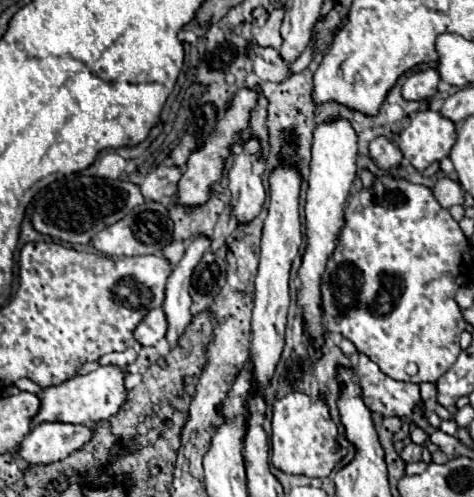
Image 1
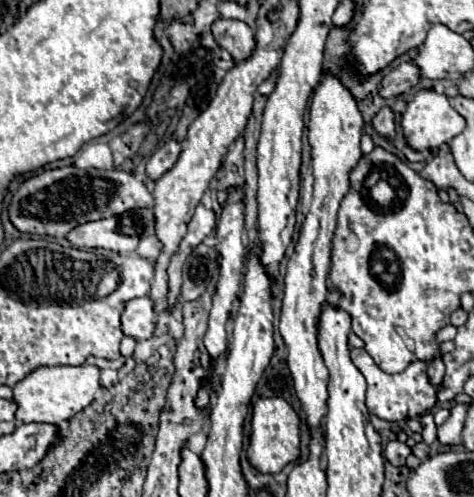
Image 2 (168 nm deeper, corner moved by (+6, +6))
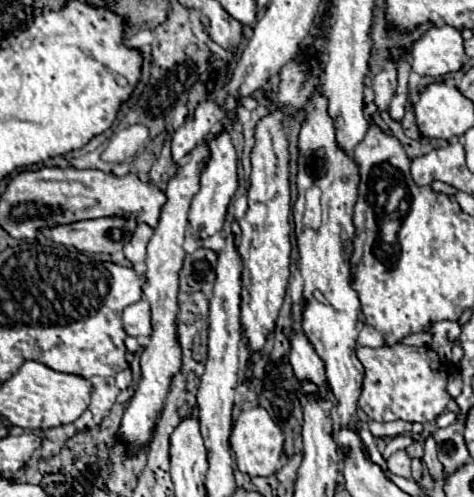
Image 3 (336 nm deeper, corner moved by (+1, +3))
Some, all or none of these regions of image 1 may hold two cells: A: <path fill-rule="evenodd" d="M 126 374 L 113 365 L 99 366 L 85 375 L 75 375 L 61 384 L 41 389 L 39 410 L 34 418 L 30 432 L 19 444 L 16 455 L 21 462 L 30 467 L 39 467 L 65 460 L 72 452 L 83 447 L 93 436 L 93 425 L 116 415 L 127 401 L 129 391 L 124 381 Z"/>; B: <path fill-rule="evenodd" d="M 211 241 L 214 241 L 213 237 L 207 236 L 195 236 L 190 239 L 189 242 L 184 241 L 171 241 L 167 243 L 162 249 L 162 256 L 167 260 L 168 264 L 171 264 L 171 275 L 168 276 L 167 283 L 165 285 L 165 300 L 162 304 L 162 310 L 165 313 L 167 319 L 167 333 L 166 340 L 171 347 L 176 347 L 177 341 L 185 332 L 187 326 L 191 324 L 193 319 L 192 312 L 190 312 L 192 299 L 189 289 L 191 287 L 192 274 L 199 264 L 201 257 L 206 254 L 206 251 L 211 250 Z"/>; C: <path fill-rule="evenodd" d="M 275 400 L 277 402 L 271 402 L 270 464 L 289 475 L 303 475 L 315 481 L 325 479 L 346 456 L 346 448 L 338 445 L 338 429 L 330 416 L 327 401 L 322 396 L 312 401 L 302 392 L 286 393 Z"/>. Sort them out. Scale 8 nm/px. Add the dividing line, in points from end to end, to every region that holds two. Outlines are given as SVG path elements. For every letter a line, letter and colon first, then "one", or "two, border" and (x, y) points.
A: two, border (31, 427), (46, 421), (78, 423), (91, 427)
B: two, border (187, 242), (182, 255), (174, 267)
C: one

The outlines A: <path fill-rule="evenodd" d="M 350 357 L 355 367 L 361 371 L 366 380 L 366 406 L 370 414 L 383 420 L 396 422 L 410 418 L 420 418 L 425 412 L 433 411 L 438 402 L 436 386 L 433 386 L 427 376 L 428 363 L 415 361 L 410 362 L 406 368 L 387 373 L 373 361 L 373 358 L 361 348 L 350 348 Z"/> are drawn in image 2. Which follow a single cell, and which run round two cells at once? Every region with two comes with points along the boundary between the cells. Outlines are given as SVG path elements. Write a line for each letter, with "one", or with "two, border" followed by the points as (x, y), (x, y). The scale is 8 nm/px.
A: one

